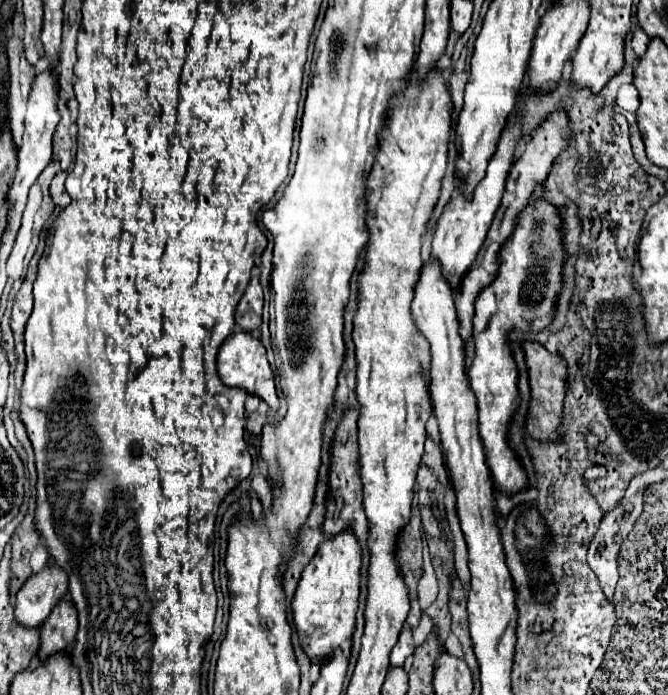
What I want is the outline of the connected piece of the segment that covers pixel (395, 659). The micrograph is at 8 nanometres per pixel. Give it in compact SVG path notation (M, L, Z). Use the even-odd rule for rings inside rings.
M405 627L403 631L401 631L401 635L399 635L399 641L397 641L397 645L393 647L393 651L391 651L391 665L403 665L405 663L405 659L411 655L415 651L415 643L413 643L413 631L411 631L411 627Z

